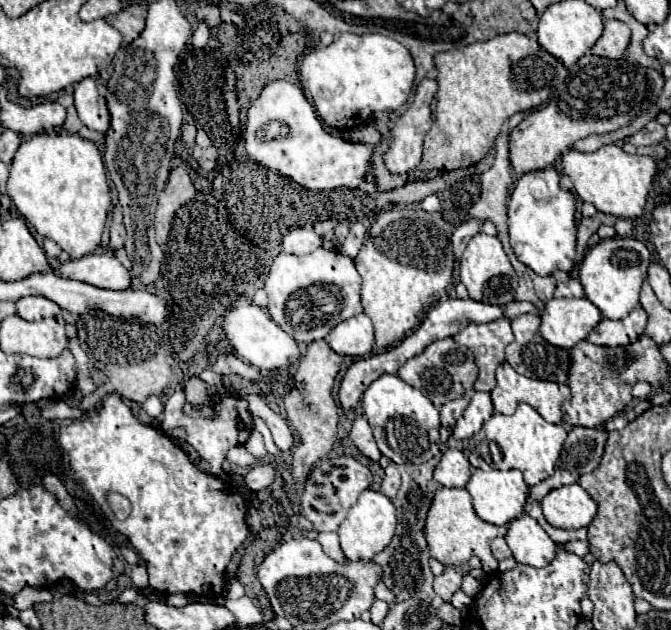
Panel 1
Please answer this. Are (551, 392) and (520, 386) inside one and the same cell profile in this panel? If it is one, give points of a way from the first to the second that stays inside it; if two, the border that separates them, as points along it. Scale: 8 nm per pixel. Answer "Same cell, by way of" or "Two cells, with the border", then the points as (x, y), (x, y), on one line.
Same cell, by way of (536, 394)

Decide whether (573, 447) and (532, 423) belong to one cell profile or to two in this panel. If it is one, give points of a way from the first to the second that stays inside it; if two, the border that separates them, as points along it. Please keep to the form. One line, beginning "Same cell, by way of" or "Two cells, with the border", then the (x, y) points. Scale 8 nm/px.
Two cells, with the border (530, 488), (554, 473), (555, 463), (559, 460), (563, 443), (567, 438), (568, 429)

